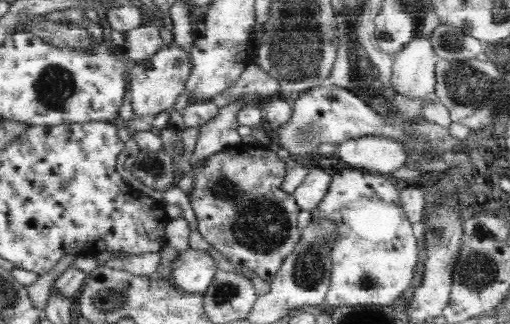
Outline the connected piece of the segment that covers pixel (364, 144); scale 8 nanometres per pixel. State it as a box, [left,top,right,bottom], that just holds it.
[337,135,407,176]

